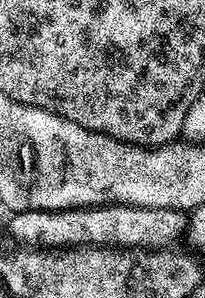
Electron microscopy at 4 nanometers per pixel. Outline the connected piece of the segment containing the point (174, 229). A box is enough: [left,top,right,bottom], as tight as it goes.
[16,203,189,248]

